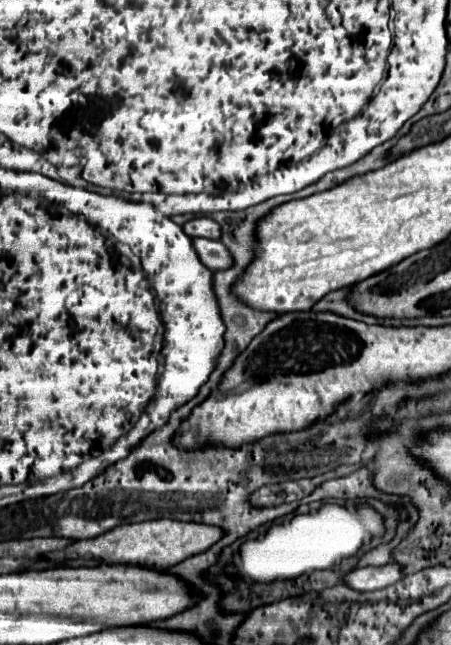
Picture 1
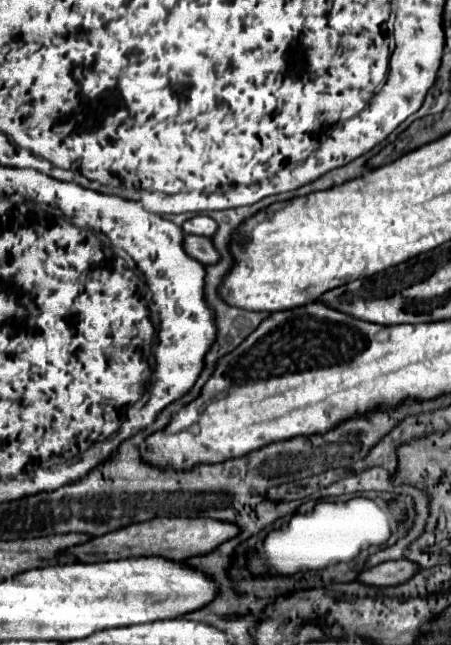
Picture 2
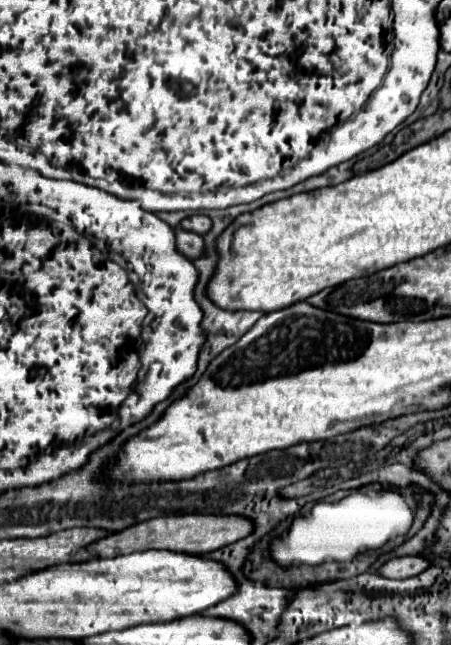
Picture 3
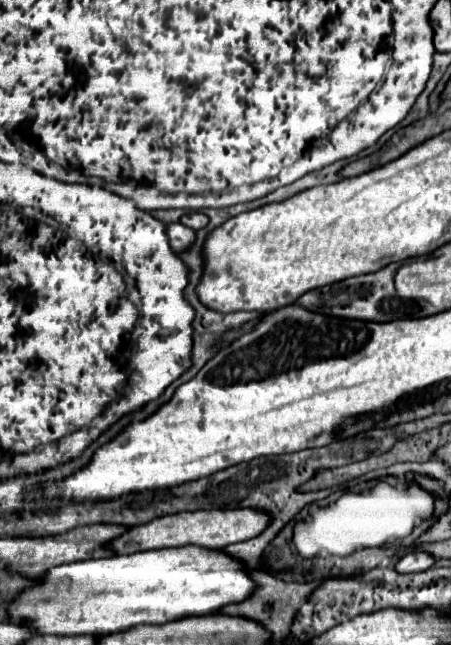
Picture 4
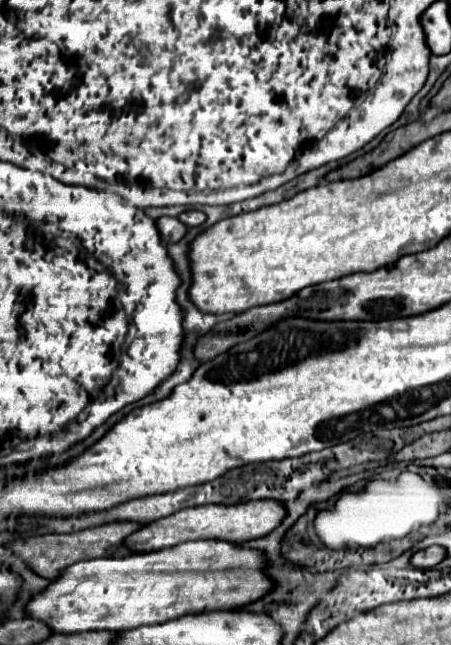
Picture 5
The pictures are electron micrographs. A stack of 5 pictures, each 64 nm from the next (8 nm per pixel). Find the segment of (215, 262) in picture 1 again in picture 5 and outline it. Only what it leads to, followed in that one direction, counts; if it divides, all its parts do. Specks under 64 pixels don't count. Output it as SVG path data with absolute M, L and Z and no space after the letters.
M160 218L158 228L160 228L162 240L170 242L170 244L180 242L180 238L186 236L186 226L178 218Z

